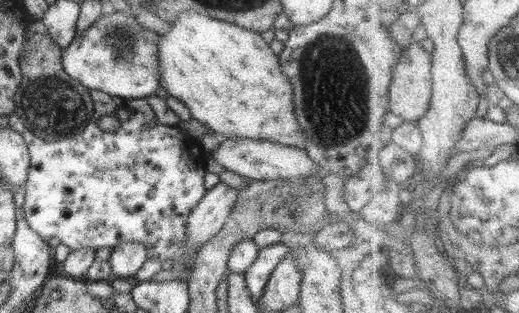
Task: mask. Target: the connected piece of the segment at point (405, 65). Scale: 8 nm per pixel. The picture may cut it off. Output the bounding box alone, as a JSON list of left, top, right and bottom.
[391,42,434,122]

